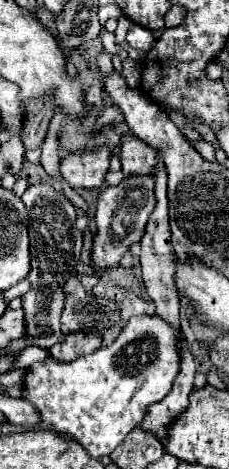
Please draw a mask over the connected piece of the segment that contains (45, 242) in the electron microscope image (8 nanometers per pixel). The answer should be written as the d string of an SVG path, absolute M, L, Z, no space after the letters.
M33 184L29 186L21 200L27 206L29 214L29 240L31 240L31 272L27 280L31 282L31 290L21 296L21 308L25 312L25 334L23 338L31 338L33 346L51 348L57 344L61 334L61 312L65 306L65 282L77 274L77 264L83 248L83 234L77 230L75 220L77 212L71 200L51 184Z

